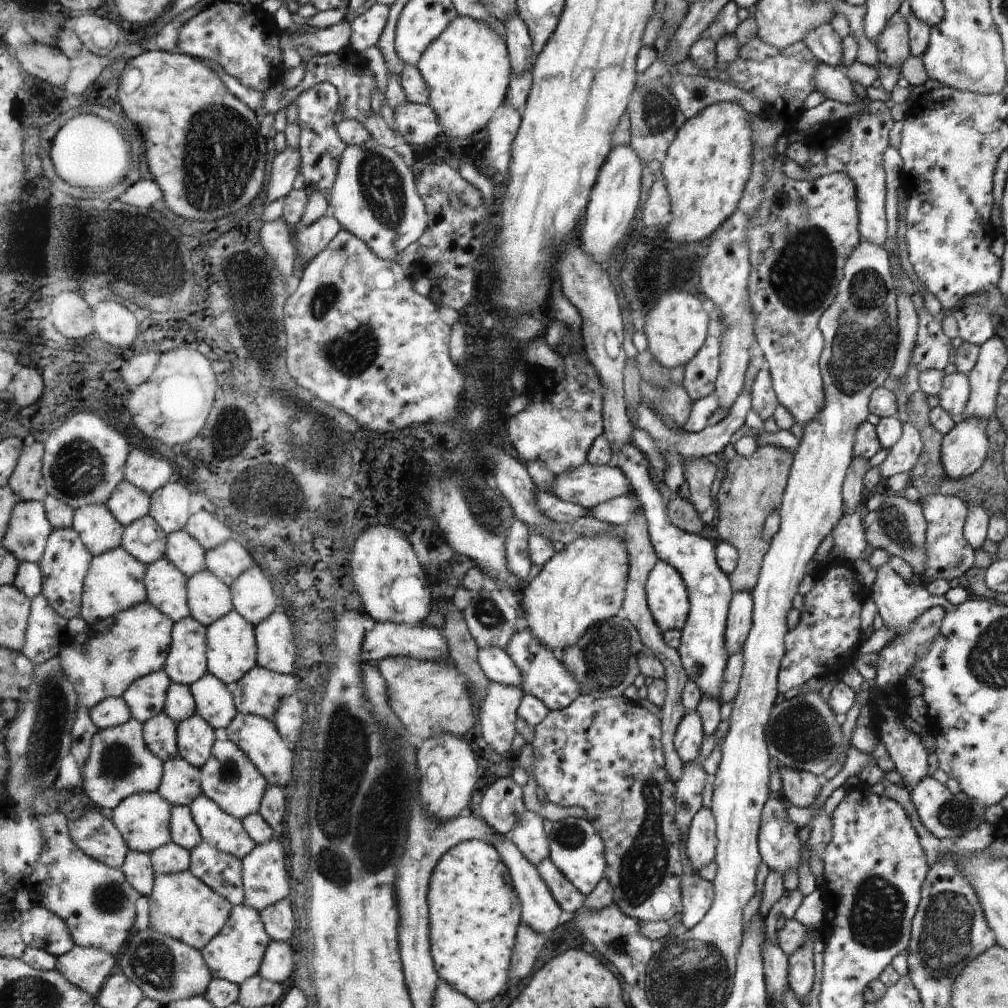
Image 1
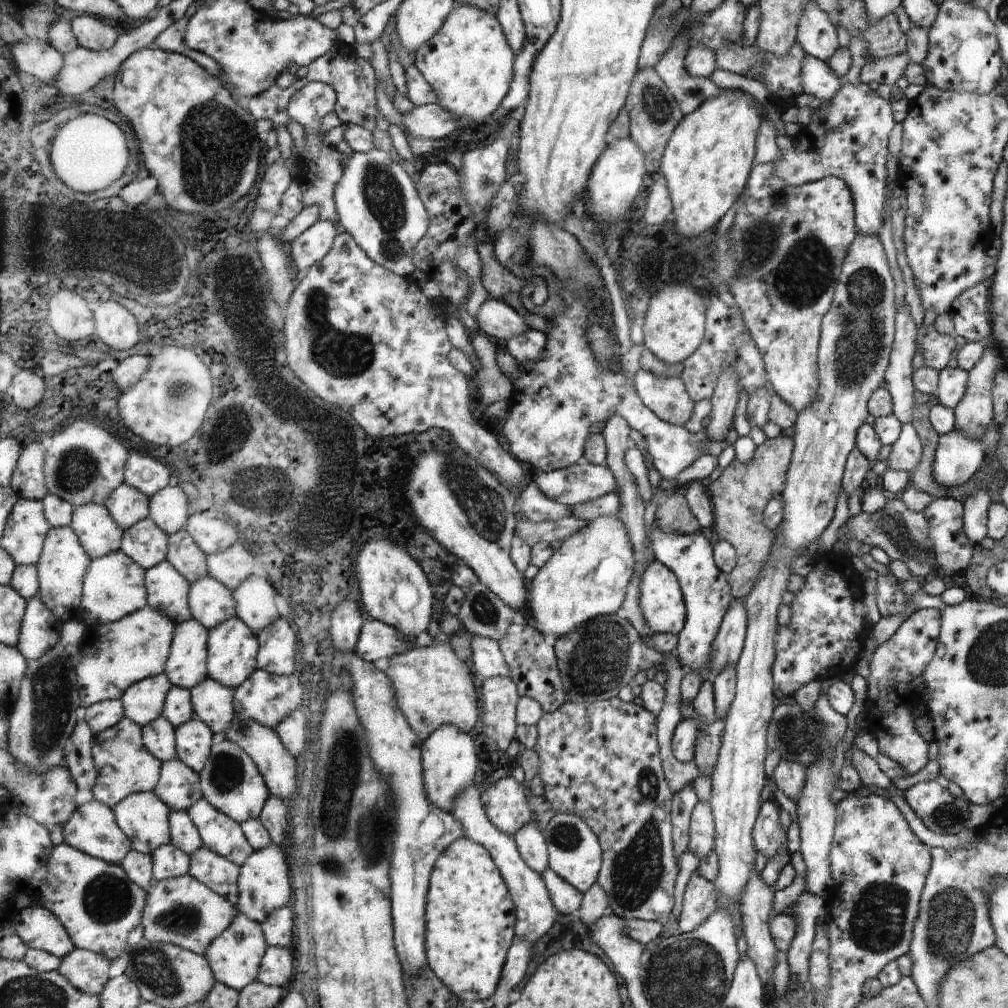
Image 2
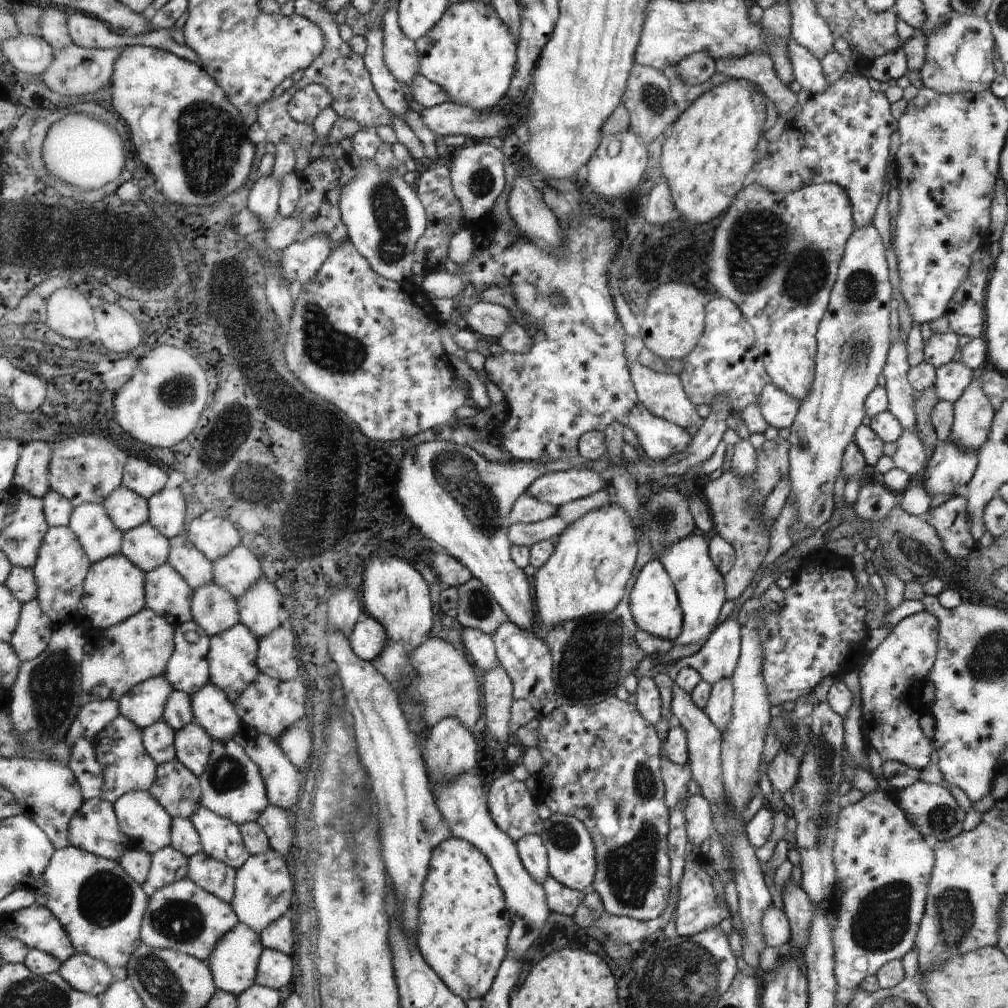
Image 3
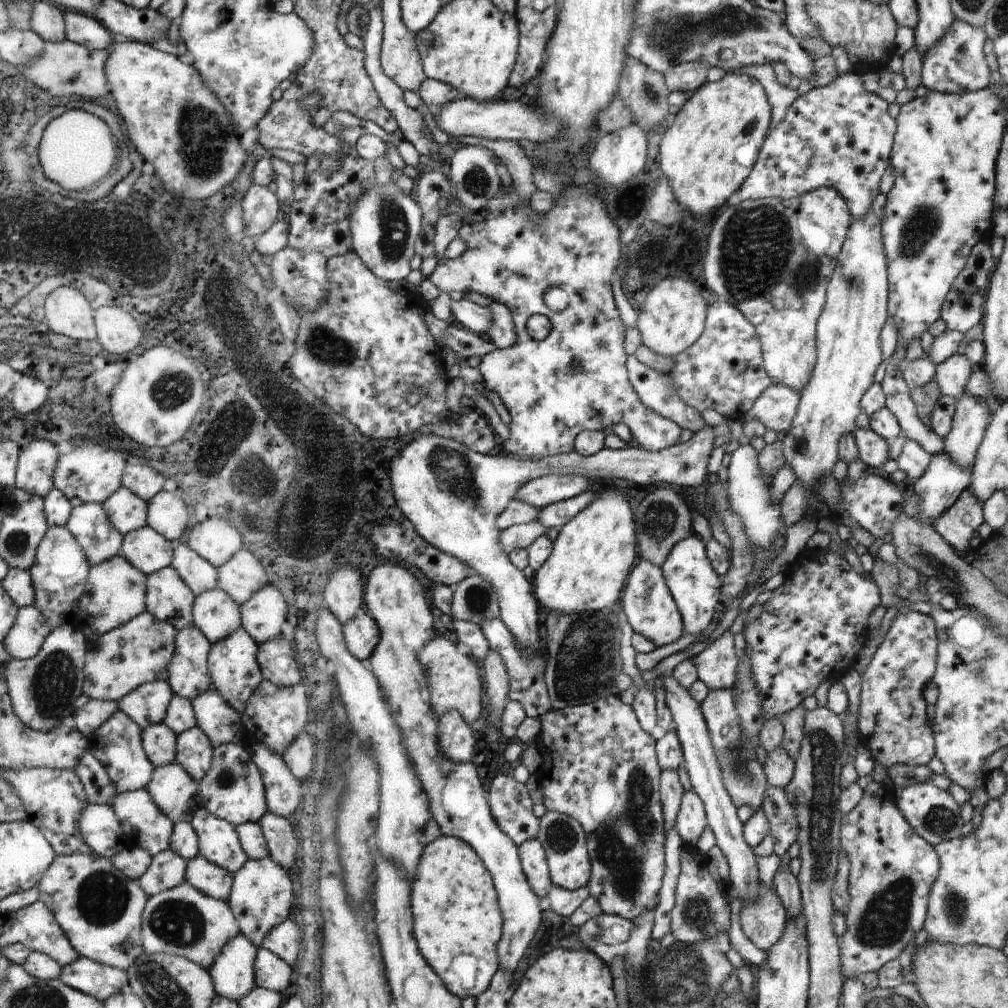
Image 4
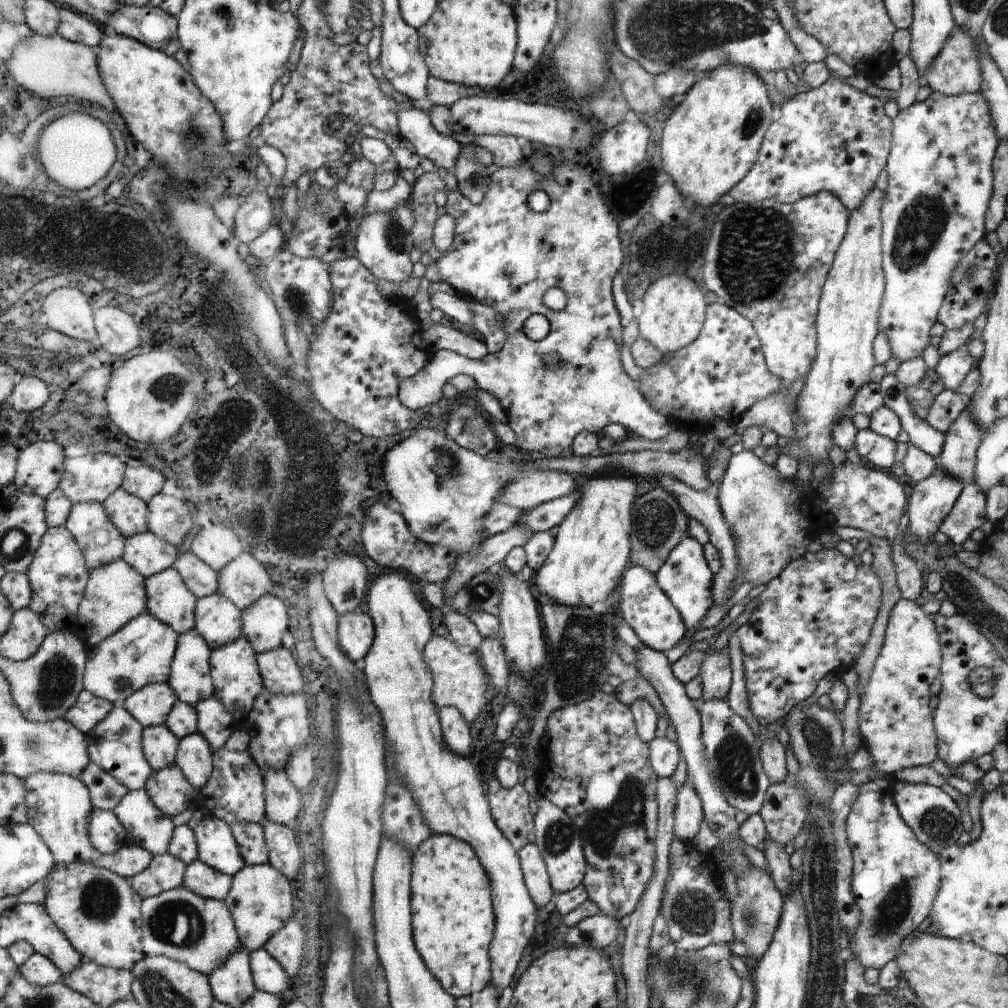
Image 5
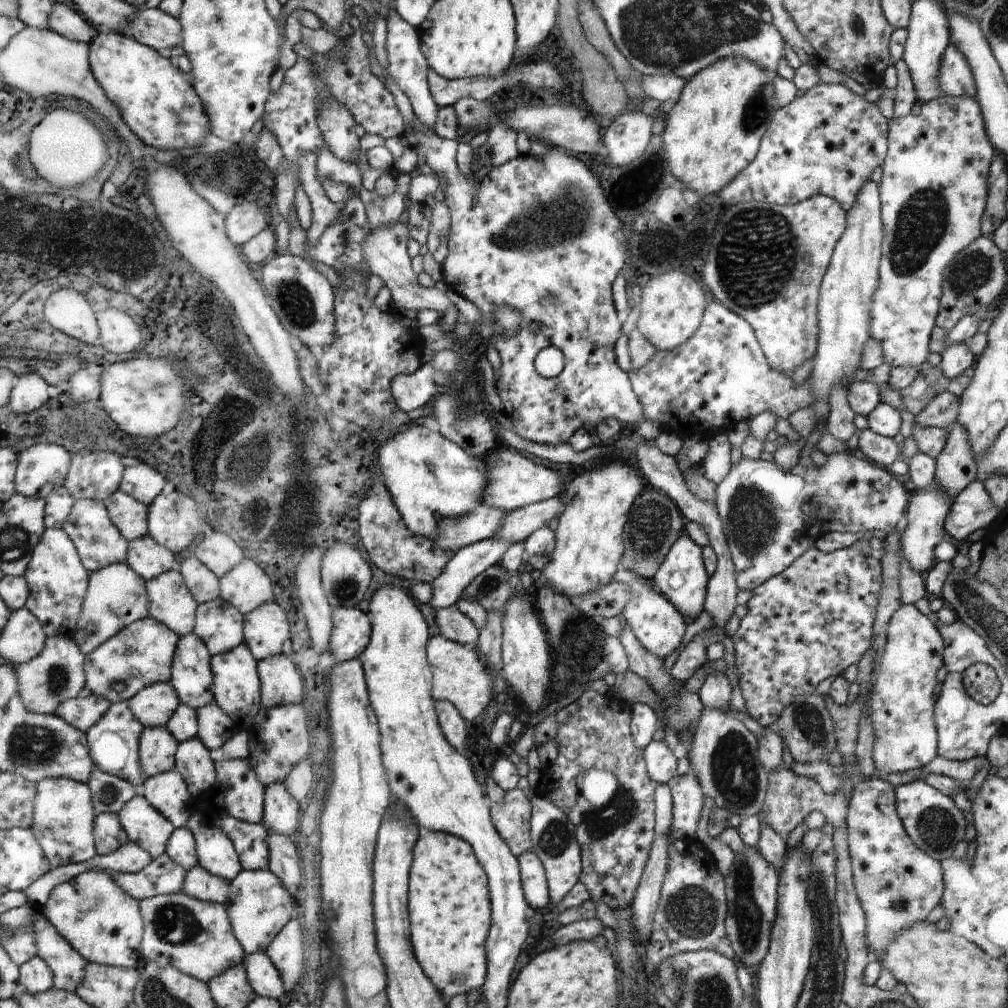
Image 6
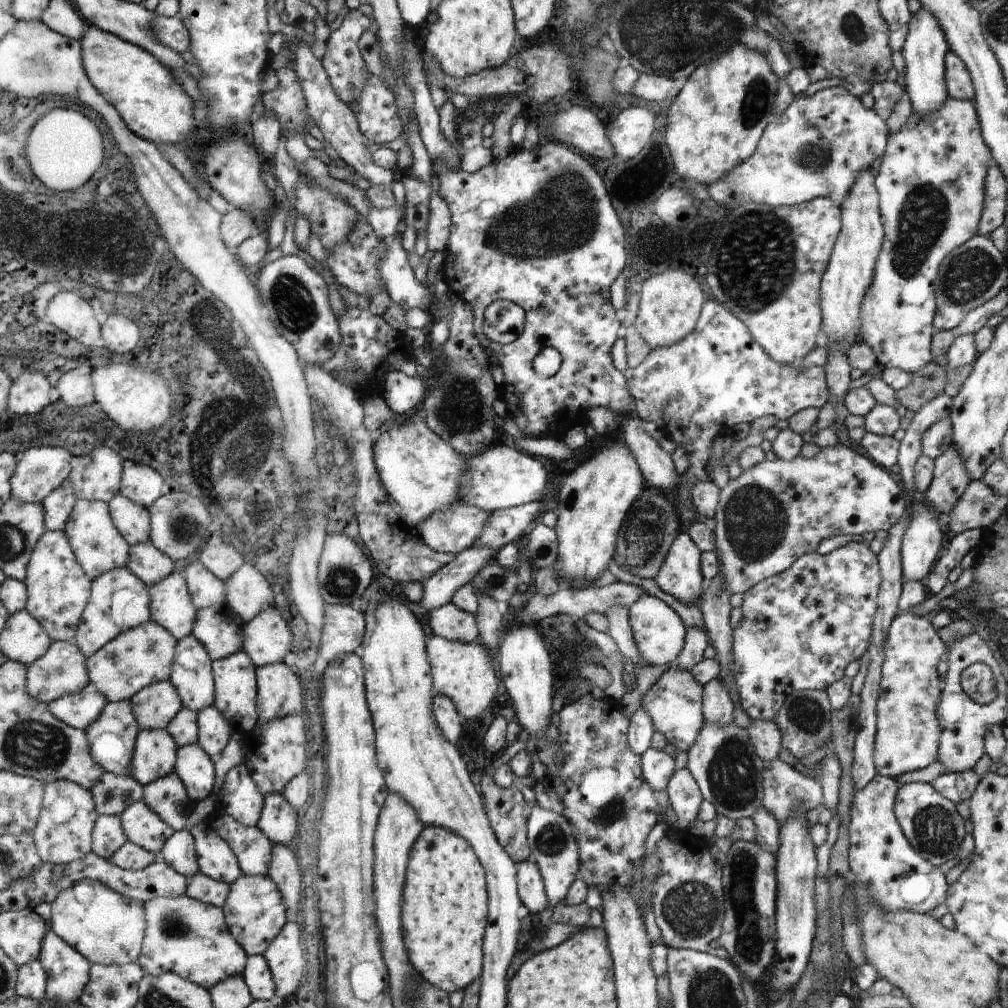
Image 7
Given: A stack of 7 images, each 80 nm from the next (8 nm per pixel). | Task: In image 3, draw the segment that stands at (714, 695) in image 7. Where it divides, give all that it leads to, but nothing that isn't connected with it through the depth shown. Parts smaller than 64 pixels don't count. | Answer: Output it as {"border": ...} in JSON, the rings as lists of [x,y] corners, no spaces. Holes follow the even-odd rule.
{"border":[[[727,618],[709,635],[696,653],[684,657],[676,666],[690,667],[710,686],[722,679],[730,679],[741,653],[741,630],[737,618]]]}

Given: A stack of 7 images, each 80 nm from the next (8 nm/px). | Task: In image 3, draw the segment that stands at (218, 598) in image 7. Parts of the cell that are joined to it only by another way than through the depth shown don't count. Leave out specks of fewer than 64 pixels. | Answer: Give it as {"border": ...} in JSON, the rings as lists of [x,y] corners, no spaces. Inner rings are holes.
{"border":[[[186,532],[178,538],[172,538],[171,558],[168,563],[183,575],[192,589],[214,582],[213,562],[195,547]]]}

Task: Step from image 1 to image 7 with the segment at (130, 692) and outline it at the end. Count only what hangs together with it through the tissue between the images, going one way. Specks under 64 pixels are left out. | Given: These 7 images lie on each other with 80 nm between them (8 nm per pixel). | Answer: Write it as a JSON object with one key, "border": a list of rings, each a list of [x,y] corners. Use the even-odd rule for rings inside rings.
{"border":[[[170,681],[152,683],[129,701],[142,730],[166,729],[184,707]]]}

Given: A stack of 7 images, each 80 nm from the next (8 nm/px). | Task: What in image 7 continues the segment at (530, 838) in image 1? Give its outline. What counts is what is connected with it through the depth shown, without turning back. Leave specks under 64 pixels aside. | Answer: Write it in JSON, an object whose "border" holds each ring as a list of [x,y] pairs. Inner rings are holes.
{"border":[[[529,860],[518,864],[518,889],[520,900],[530,913],[542,913],[550,906],[543,875],[536,862]]]}

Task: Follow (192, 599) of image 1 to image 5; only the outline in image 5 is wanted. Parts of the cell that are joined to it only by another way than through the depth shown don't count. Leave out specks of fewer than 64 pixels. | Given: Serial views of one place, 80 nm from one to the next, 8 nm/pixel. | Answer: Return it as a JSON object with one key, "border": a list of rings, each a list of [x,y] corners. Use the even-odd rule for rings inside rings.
{"border":[[[219,592],[198,599],[195,629],[212,649],[230,645],[243,634],[243,613]]]}

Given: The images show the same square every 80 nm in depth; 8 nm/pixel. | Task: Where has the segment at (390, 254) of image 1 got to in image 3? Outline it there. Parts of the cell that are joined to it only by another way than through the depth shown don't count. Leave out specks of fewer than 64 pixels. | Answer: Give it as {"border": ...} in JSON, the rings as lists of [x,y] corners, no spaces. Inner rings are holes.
{"border":[[[374,158],[358,161],[361,164],[358,174],[339,195],[341,217],[349,240],[368,264],[379,275],[398,282],[402,280],[402,270],[412,270],[414,246],[427,227],[425,208],[414,188],[398,176],[394,167],[388,172],[380,172]]]}

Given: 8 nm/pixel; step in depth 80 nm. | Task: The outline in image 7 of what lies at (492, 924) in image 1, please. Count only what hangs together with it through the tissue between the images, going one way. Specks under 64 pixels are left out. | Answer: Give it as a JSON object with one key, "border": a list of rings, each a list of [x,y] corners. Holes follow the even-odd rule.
{"border":[[[428,826],[424,830],[424,838],[420,842],[415,842],[412,851],[412,862],[408,862],[408,886],[404,887],[404,942],[408,942],[407,954],[412,954],[411,966],[416,970],[416,974],[428,981],[432,986],[438,987],[448,994],[455,991],[463,991],[468,984],[483,972],[483,938],[486,936],[488,916],[490,916],[490,899],[487,893],[487,877],[483,863],[479,861],[475,849],[462,835],[457,835],[454,831],[446,830],[444,827]]]}

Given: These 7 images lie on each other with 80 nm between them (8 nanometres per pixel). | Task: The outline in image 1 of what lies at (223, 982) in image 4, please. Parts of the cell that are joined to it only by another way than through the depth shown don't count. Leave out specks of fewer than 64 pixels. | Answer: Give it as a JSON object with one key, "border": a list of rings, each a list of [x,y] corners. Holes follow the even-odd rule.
{"border":[[[244,904],[235,905],[222,932],[203,949],[203,958],[211,967],[211,973],[216,979],[224,979],[240,987],[244,981],[259,974],[263,957],[266,956],[271,941],[257,910]]]}

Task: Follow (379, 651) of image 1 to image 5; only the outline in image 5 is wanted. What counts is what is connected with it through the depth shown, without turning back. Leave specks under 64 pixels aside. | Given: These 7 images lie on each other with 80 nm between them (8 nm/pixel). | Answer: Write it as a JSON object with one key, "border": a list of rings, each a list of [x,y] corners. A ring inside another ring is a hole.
{"border":[[[358,609],[338,616],[338,646],[353,663],[361,663],[374,644],[375,623]]]}

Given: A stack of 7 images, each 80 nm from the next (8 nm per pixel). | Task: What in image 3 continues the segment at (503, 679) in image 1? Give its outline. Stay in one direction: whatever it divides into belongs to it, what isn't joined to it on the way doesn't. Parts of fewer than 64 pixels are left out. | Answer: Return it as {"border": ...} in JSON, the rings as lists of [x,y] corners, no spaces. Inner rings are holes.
{"border":[[[463,627],[462,638],[464,648],[468,649],[472,660],[476,662],[476,666],[479,666],[482,672],[500,665],[496,656],[495,644],[489,634],[475,628]]]}

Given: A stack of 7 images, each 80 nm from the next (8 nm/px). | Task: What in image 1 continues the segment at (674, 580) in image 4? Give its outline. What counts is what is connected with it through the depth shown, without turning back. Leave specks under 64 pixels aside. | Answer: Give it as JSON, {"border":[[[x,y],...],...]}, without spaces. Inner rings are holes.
{"border":[[[632,442],[617,452],[617,466],[627,475],[632,492],[641,503],[653,549],[660,559],[671,563],[679,571],[690,595],[690,616],[681,630],[682,638],[677,648],[684,670],[689,680],[696,682],[703,694],[719,700],[720,685],[729,657],[726,630],[734,587],[731,585],[730,576],[719,566],[715,555],[714,536],[709,532],[698,535],[688,533],[671,522],[667,517],[667,506],[662,504],[661,495],[650,479],[648,461]]]}

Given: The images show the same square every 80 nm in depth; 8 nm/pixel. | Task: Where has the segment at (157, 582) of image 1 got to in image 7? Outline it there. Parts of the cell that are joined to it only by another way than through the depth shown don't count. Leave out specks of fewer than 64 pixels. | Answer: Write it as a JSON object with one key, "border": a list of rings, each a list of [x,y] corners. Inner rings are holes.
{"border":[[[178,572],[158,584],[150,585],[151,620],[177,639],[194,634],[198,608],[191,599],[187,581]]]}

